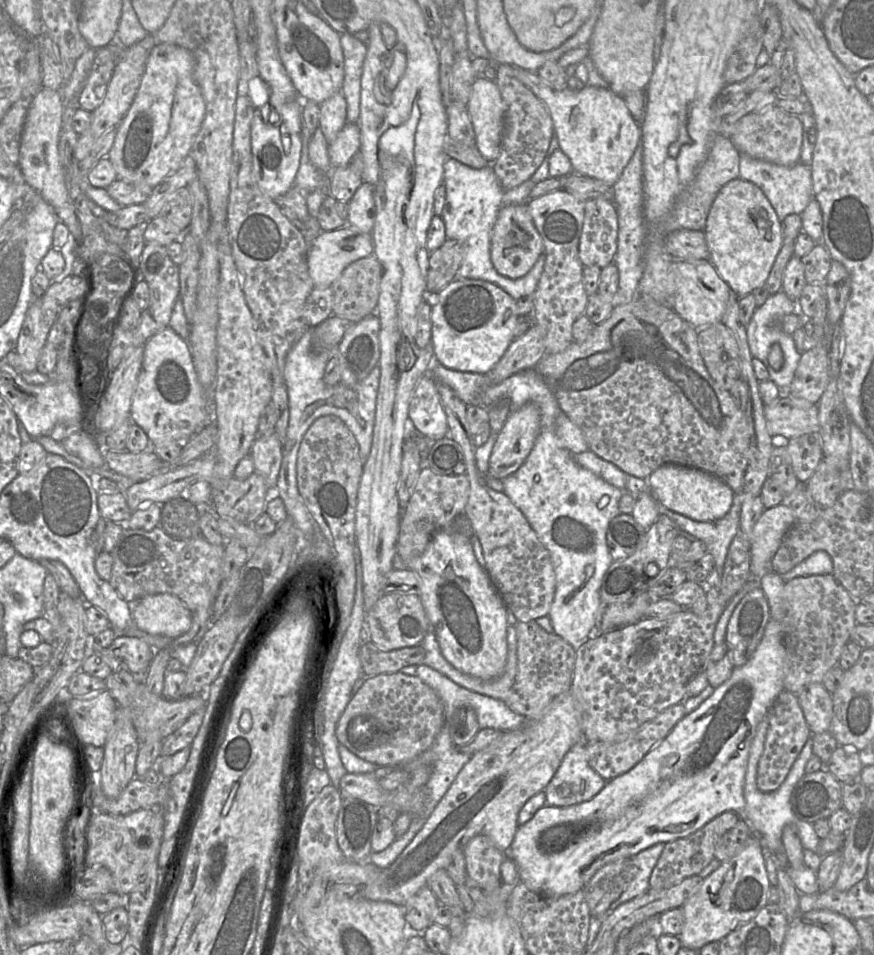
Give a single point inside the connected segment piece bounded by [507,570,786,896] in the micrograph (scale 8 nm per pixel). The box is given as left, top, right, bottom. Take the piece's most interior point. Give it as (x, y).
(696, 773)

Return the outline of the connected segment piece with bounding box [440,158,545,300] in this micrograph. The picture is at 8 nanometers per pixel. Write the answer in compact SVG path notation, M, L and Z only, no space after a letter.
M446 158L443 175L446 194L440 216L445 225L446 239L459 240L466 244L466 253L457 272L459 278L494 283L515 300L535 292L543 272L545 254L542 253L538 257L534 266L525 276L511 279L499 274L492 264L490 236L501 207L512 204L527 204L532 188L541 181L537 179L534 181L530 178L515 188L504 190L499 184L492 164L481 169L474 169L455 159Z

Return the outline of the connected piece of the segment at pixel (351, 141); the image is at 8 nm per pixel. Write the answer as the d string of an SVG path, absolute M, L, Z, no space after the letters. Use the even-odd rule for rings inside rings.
M347 122L336 139L327 147L333 168L347 166L358 151L360 151L360 127L358 123Z

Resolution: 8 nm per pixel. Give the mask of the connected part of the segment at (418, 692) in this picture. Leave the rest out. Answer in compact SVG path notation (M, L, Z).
M402 673L366 677L338 720L336 737L359 758L379 766L415 758L434 743L445 724L445 708L432 688L419 677Z

